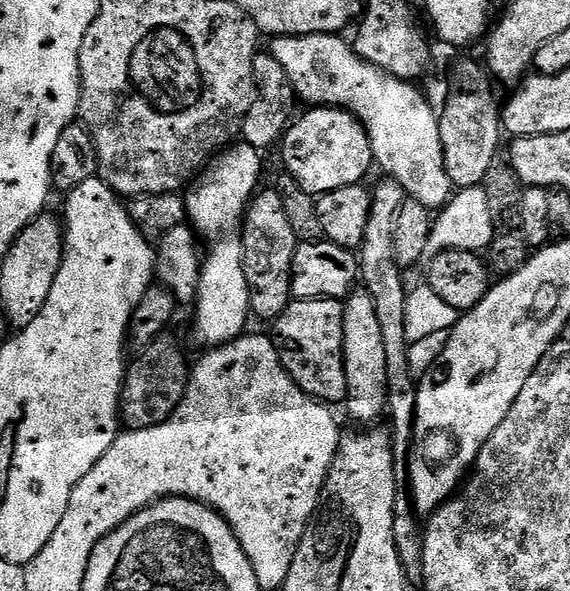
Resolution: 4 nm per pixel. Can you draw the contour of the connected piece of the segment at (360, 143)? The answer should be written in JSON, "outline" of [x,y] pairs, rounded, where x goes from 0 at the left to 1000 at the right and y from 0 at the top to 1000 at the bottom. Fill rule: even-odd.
{"outline":[[[547,179],[539,188],[495,232],[498,277],[507,294],[519,303],[521,315],[542,325],[542,333],[553,335],[600,321],[600,315],[633,310],[640,303],[637,298],[656,284],[656,272],[649,234],[632,205],[600,183]]]}

